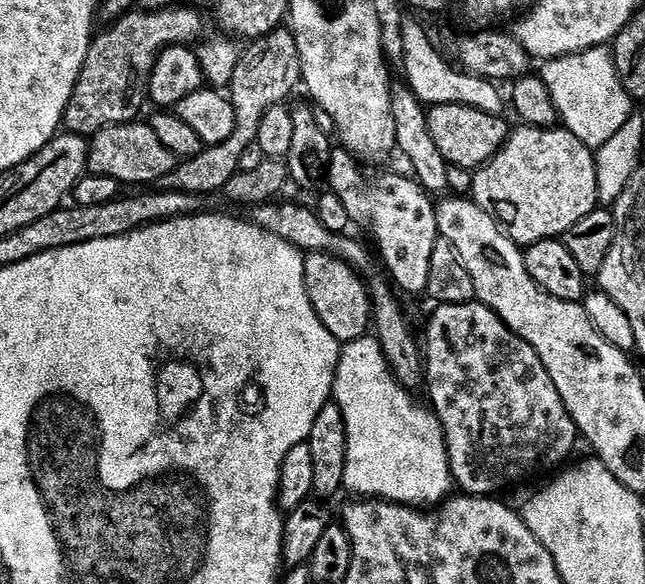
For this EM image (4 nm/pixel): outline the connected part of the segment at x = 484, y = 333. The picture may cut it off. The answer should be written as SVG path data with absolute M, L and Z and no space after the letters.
M480 303L440 304L436 309L438 309L437 312L428 320L424 340L422 336L422 376L426 381L426 388L428 384L428 396L432 399L431 411L444 431L444 446L448 451L448 469L452 471L455 487L460 487L459 491L469 498L496 498L501 495L499 492L503 488L508 488L511 484L534 475L535 472L544 472L547 468L558 467L571 454L576 442L578 443L578 431L570 414L567 413L566 406L563 405L562 398L559 397L558 390L555 389L554 382L550 380L550 375L536 357L535 350L516 339L499 317Z

